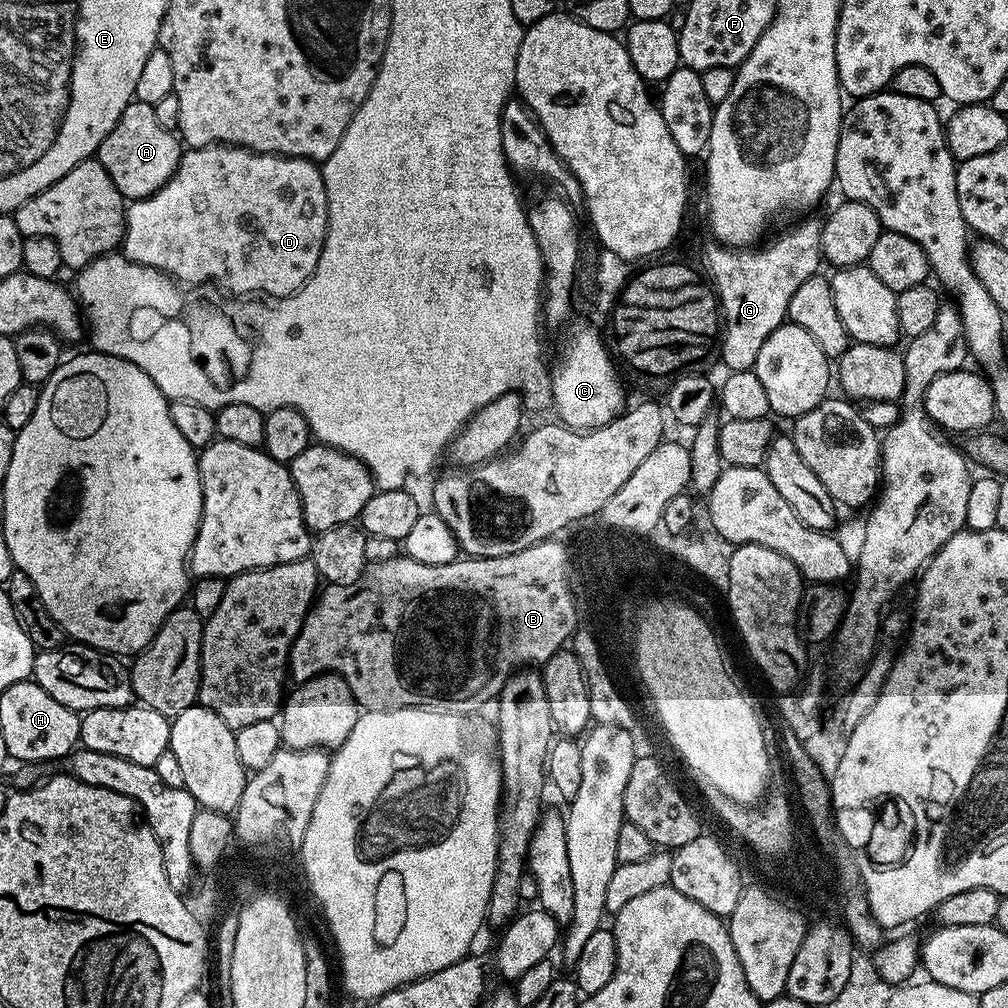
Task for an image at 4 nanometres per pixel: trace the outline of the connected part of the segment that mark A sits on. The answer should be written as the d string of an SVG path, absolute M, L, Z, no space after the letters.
M133 99L122 110L118 122L100 143L98 159L101 166L110 174L114 186L123 194L125 201L141 200L166 186L178 170L182 155L182 144L173 129L158 123L158 114L153 105Z

